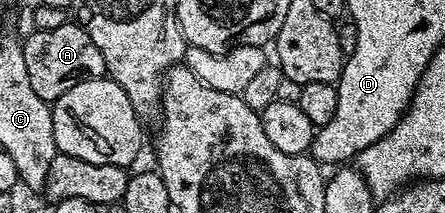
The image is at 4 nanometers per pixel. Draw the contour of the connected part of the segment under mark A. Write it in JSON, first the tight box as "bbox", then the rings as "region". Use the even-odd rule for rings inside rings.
{"bbox":[22,22,107,102],"region":[[[68,22],[57,26],[57,30],[36,30],[22,41],[25,67],[29,73],[29,83],[37,98],[54,102],[65,90],[86,80],[101,80],[107,76],[105,58],[97,50],[93,38],[78,22]]]}

